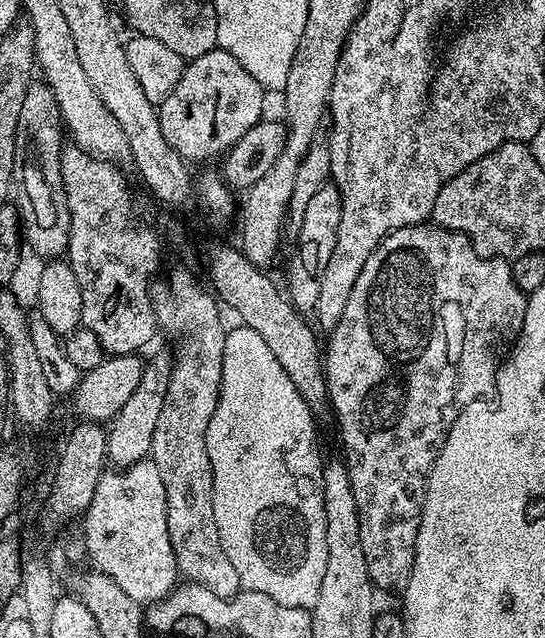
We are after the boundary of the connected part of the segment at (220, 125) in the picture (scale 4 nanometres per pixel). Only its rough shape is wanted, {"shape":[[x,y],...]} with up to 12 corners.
{"shape":[[218,48],[158,103],[188,163],[231,149],[264,117],[262,84]]}

